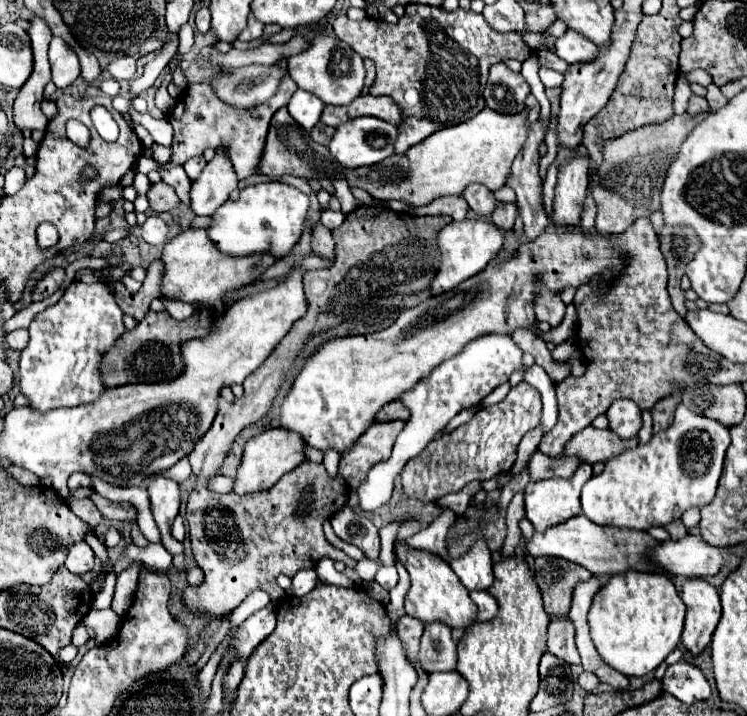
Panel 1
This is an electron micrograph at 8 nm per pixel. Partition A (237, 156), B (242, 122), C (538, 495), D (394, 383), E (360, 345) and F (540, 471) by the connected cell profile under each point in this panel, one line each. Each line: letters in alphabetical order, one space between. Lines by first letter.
A B
C
D E
F

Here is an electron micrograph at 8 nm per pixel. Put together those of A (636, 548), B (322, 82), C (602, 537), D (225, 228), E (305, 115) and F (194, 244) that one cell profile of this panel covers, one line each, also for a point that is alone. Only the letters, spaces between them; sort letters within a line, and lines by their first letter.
A C
B
D
E
F

